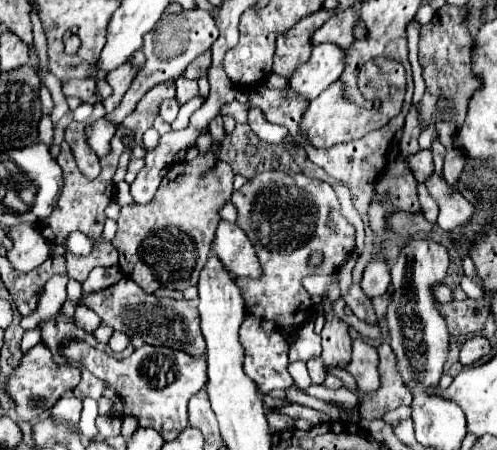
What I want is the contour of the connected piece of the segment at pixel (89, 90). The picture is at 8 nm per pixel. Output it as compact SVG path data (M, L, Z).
M72 79L62 85L66 97L78 97L84 103L102 103L102 97L96 93L96 79Z

